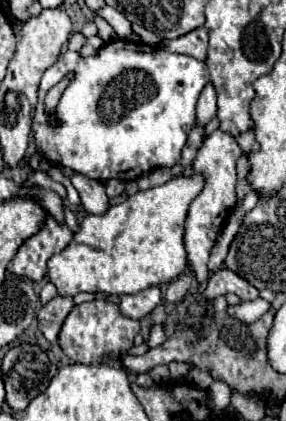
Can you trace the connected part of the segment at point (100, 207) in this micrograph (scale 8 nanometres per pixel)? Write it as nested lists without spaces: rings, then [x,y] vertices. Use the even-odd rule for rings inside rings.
[[[62,168],[62,170],[64,170],[64,174],[72,180],[74,188],[76,188],[78,194],[80,194],[82,206],[84,206],[90,214],[104,214],[104,212],[108,212],[108,208],[110,208],[110,198],[106,196],[102,182],[90,180],[90,178],[86,178],[86,176],[78,174],[78,172],[66,170],[66,168]]]

